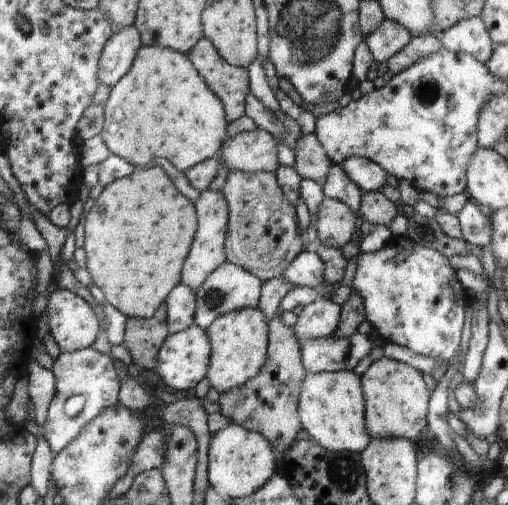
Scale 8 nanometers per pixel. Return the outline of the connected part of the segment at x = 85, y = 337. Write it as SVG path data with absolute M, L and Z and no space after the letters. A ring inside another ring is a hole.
M59 286L47 297L49 333L60 352L70 353L91 347L99 332L91 306L82 297Z

